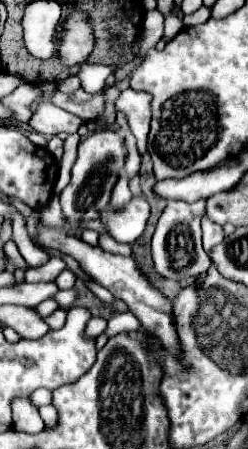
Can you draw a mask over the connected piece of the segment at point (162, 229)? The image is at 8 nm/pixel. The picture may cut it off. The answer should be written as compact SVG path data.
M167 201L163 209L153 241L151 255L159 275L167 279L179 279L179 275L201 275L209 267L209 257L201 247L201 219L205 215L205 201L185 203L185 201Z

